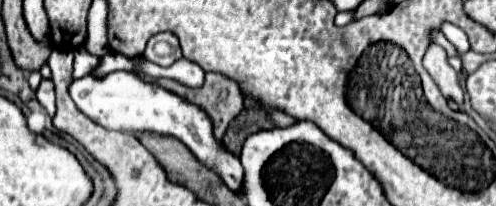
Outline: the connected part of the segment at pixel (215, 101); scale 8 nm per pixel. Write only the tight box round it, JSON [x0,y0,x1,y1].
[137,73,243,139]

